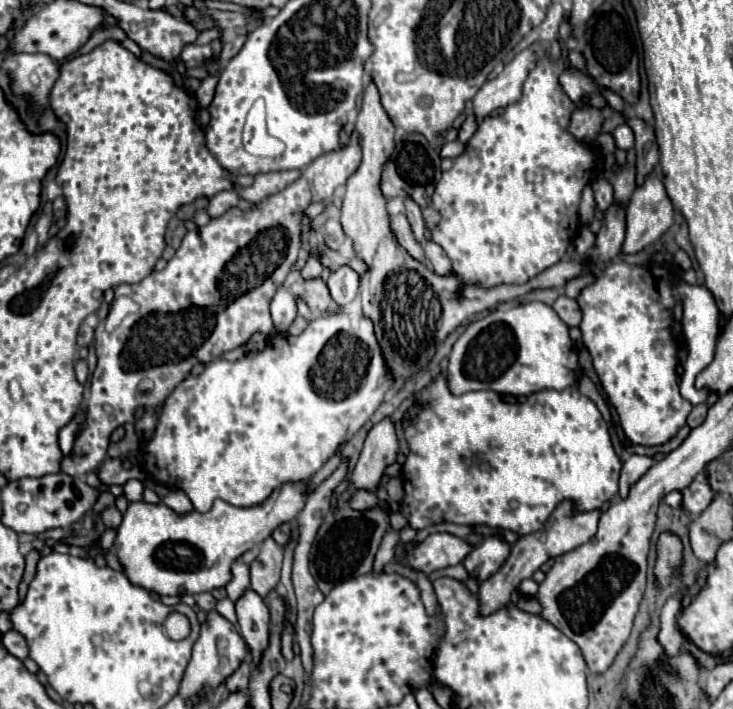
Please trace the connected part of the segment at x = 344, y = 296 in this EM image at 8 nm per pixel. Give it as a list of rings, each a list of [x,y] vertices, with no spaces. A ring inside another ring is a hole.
[[[341,265],[335,271],[331,271],[327,285],[329,285],[329,291],[331,291],[331,299],[337,305],[345,307],[347,303],[351,303],[357,297],[359,275],[349,265]]]

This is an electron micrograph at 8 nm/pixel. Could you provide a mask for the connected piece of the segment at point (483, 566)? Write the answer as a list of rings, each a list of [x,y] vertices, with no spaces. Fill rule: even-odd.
[[[493,535],[493,537],[487,537],[479,547],[475,547],[465,557],[463,565],[469,571],[469,575],[477,577],[479,581],[485,581],[505,563],[509,551],[511,551],[511,545],[501,535]]]

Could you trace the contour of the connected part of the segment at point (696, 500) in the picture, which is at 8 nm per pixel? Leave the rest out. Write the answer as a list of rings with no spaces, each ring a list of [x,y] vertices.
[[[693,481],[687,489],[683,489],[683,511],[691,517],[697,517],[715,497],[717,493],[709,487],[707,481]]]

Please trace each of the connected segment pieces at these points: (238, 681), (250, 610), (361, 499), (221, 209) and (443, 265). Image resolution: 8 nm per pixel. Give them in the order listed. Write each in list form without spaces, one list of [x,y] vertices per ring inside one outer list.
[[[243,663],[229,679],[227,679],[227,689],[233,693],[233,691],[239,691],[239,689],[245,689],[247,687],[247,681],[249,681],[249,665]]]
[[[245,589],[235,603],[235,609],[241,635],[251,649],[253,661],[257,663],[269,643],[269,609],[253,589]]]
[[[365,489],[353,491],[353,495],[349,499],[349,507],[351,509],[359,509],[359,511],[365,511],[369,507],[375,507],[377,503],[379,503],[379,499],[371,491],[365,491]]]
[[[221,191],[217,195],[211,197],[209,201],[209,207],[207,207],[207,213],[211,217],[219,217],[223,215],[229,207],[235,207],[237,205],[237,193],[235,191]]]
[[[429,239],[423,245],[423,249],[425,249],[425,257],[429,259],[429,265],[431,265],[431,269],[435,273],[439,273],[439,275],[449,275],[451,273],[451,261],[449,261],[449,257],[445,255],[445,251],[435,241]]]

